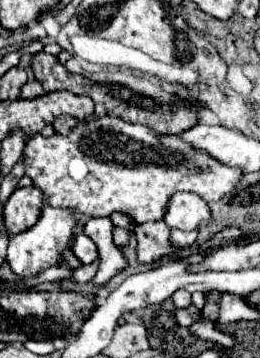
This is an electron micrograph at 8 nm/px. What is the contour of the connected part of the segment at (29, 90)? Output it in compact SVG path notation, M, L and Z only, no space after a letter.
M31 80L21 88L21 98L37 98L37 96L43 96L43 94L45 94L45 90L37 80Z

